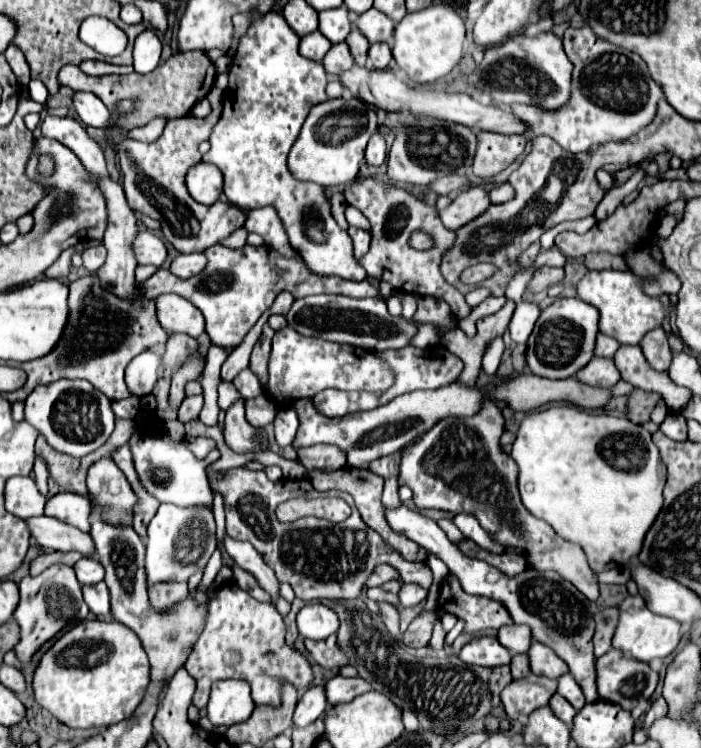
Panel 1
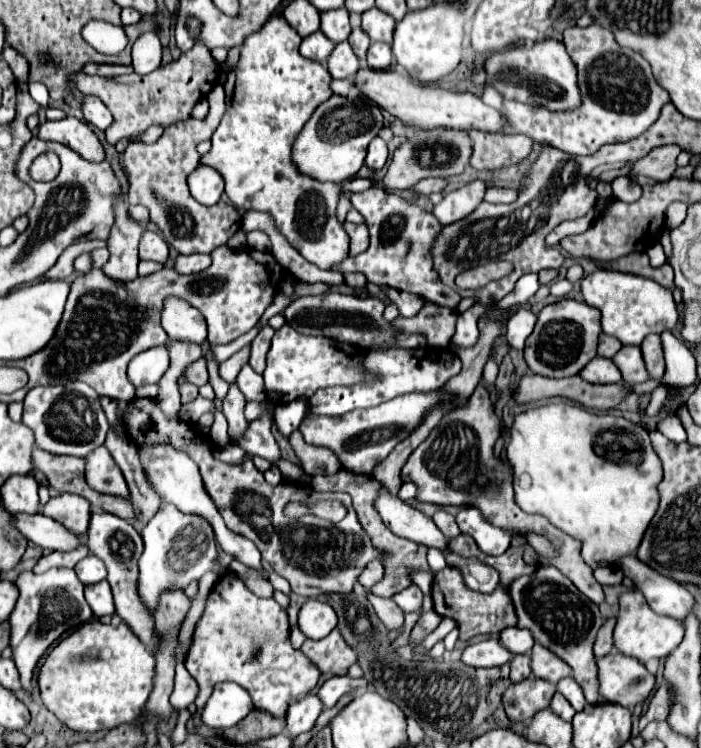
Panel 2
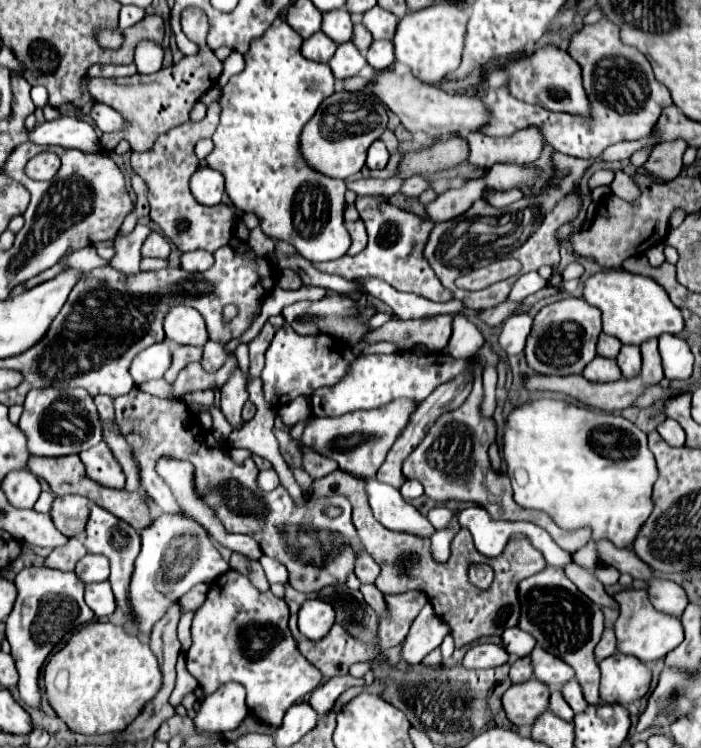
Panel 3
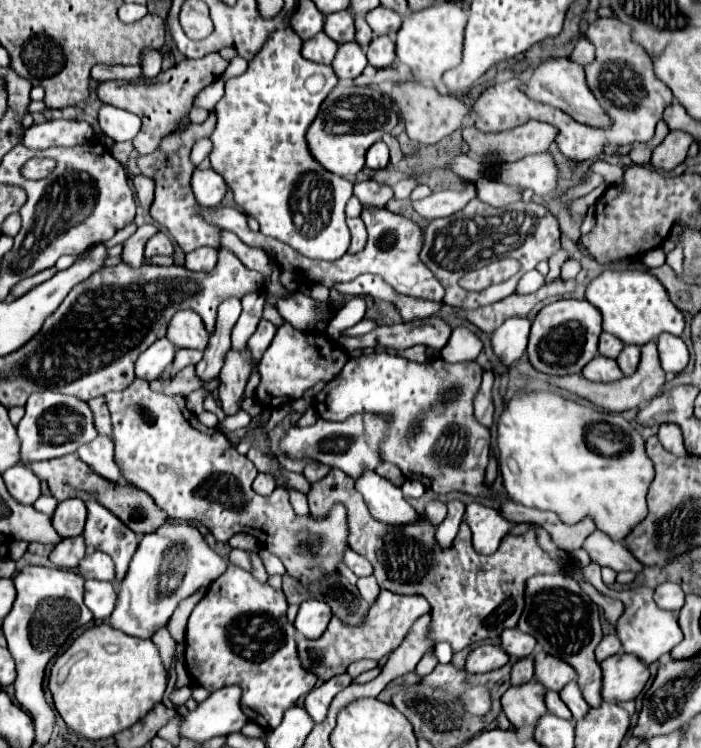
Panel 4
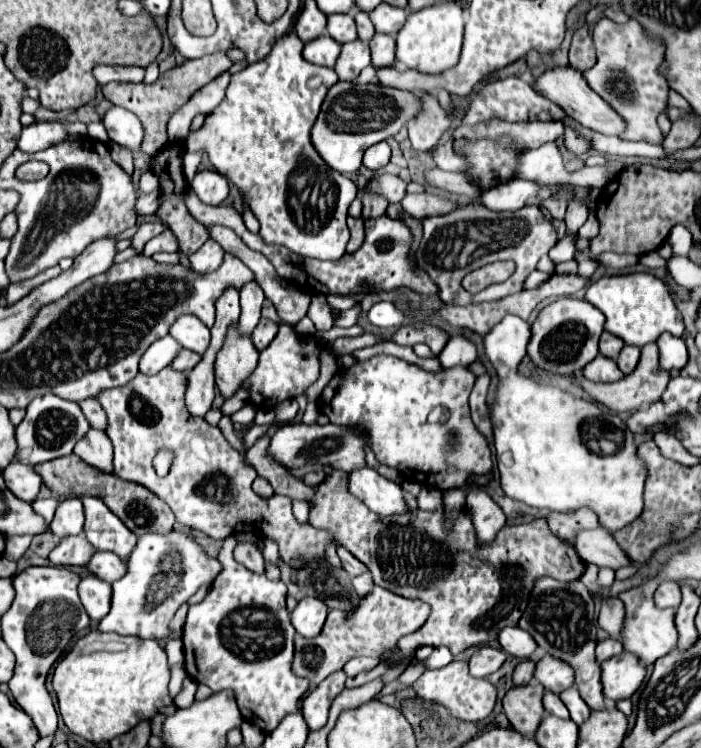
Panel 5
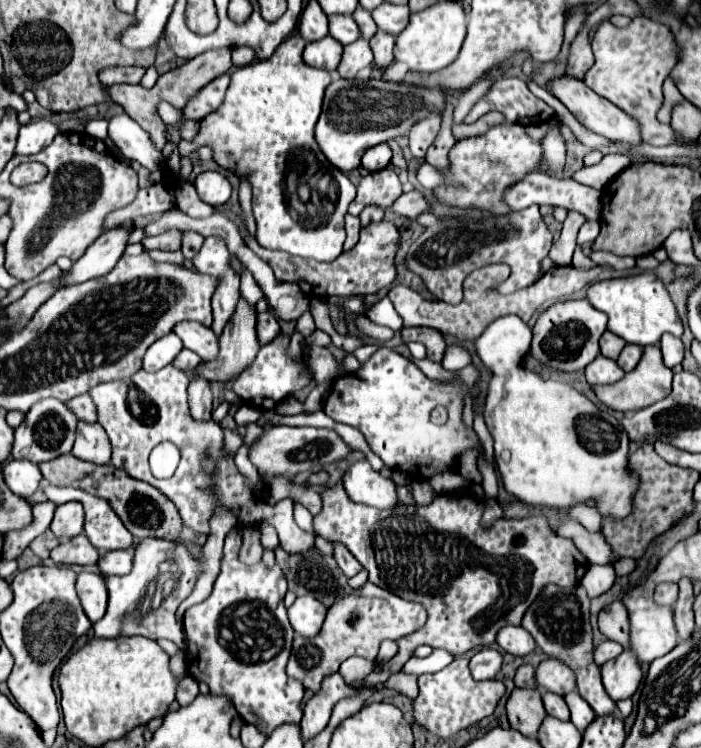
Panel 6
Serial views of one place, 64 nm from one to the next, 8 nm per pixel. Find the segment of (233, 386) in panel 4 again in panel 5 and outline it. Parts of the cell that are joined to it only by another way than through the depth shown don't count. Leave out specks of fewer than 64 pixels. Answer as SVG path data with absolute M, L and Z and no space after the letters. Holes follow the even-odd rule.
M232 322L214 364L214 378L222 396L230 398L240 388L242 380L254 372L256 364L258 350L252 344L250 334L242 334L238 330L238 322Z

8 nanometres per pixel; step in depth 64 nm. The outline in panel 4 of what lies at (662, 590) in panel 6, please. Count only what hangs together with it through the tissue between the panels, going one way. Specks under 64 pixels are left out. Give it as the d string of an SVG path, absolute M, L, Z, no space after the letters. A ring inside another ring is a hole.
M664 582L656 588L654 592L654 602L664 608L664 610L672 610L672 612L678 612L684 604L684 592L678 584L674 582Z

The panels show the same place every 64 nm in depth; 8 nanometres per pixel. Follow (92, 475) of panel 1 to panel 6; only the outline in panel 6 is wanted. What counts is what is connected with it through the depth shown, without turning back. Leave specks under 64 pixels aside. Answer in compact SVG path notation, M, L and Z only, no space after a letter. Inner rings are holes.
M80 420L80 428L76 428L76 442L72 454L82 460L90 460L94 464L108 464L110 462L110 440L104 428L96 422Z

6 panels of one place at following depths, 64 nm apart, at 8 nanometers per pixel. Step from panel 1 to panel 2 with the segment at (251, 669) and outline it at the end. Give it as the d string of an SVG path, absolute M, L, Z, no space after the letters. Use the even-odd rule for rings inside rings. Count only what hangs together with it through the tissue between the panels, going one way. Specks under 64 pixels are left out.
M232 572L222 574L210 590L206 608L196 622L186 668L200 686L196 696L196 706L200 710L216 684L232 680L246 688L256 710L276 718L286 714L290 702L312 692L320 676L318 668L302 652L292 648L286 608L274 598L258 598Z

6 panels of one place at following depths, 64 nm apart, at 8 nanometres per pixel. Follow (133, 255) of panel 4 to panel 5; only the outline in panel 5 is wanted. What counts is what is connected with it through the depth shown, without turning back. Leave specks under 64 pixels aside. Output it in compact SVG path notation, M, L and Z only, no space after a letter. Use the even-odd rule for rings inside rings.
M155 222L143 223L138 228L138 232L134 234L134 238L132 238L132 246L138 250L138 254L142 252L142 248L144 248L144 244L150 240L150 238L154 238L154 236L158 236L160 232L164 232L164 224L156 224Z

